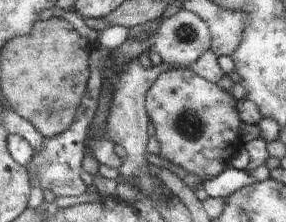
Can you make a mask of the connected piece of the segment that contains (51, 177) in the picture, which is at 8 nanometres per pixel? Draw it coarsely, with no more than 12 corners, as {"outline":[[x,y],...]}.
{"outline":[[83,129],[44,137],[28,171],[57,197],[87,191]]}

